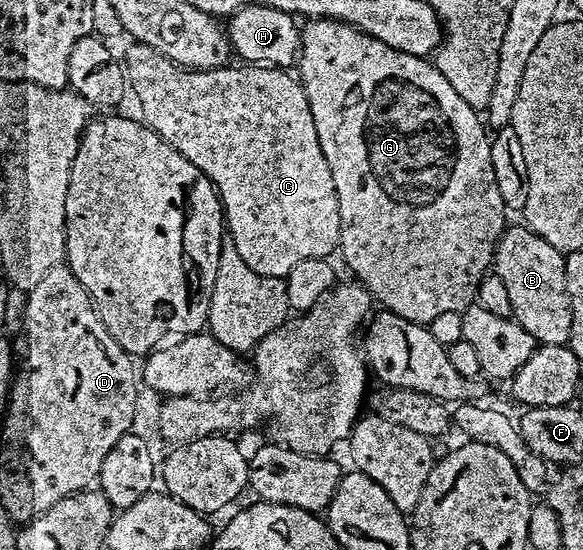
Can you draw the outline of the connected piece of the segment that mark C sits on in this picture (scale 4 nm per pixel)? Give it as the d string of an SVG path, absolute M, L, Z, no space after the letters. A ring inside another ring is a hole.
M131 42L129 46L126 55L124 54L124 66L129 90L132 95L134 91L139 105L142 106L143 116L141 115L141 118L146 126L152 128L165 143L175 147L184 157L188 157L188 161L192 161L192 165L196 165L196 169L202 172L214 190L218 192L218 198L222 204L225 230L248 268L263 277L284 277L290 272L292 265L296 265L296 261L329 256L329 251L338 247L340 209L336 201L336 185L332 185L332 169L328 169L328 161L324 161L324 149L320 149L320 137L316 137L312 109L308 109L308 97L304 93L301 82L289 70L269 65L238 65L242 67L227 65L225 67L209 67L206 71L187 69L178 66L156 49L143 43Z

